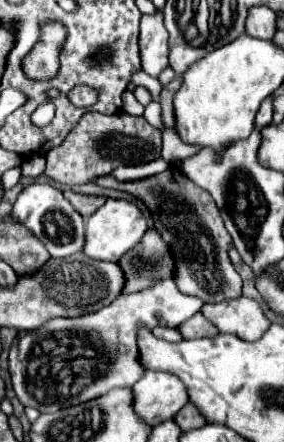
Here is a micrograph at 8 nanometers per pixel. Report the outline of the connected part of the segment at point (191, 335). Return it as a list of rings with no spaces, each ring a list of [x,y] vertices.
[[[195,313],[191,319],[187,319],[185,323],[181,323],[179,333],[183,339],[195,339],[195,337],[215,337],[219,331],[205,319],[201,317],[201,313]]]

